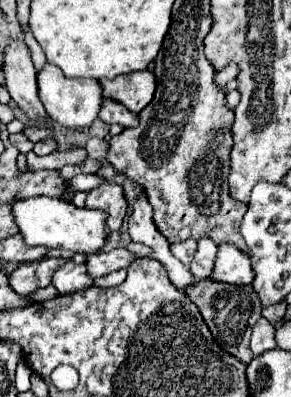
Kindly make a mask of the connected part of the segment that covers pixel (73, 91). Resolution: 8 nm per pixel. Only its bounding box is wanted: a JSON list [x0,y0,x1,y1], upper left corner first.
[37,64,103,128]

